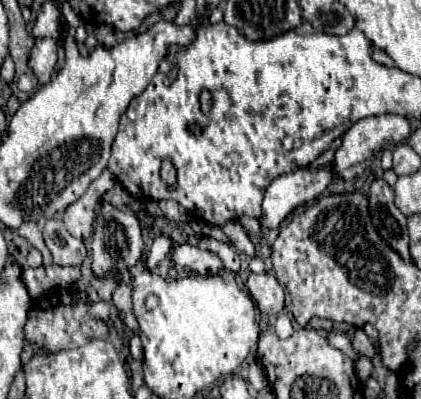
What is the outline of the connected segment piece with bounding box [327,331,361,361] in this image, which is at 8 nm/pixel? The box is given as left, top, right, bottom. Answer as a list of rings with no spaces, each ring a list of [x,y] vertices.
[[[335,331],[335,333],[329,333],[327,335],[327,339],[329,339],[329,343],[333,345],[333,347],[337,347],[339,351],[343,351],[347,357],[351,357],[353,361],[357,361],[361,355],[355,351],[355,347],[351,345],[351,339],[345,335],[345,333],[341,333],[341,331]]]

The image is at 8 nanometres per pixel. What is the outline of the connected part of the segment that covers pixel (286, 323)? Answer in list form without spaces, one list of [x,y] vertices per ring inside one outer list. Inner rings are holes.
[[[285,313],[277,315],[277,323],[275,323],[275,331],[281,339],[287,339],[293,335],[293,327],[291,327],[291,319]]]

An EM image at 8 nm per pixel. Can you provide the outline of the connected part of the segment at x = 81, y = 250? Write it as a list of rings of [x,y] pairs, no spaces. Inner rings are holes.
[[[49,219],[43,227],[43,239],[55,265],[81,265],[87,251],[81,239],[75,239],[61,219]]]

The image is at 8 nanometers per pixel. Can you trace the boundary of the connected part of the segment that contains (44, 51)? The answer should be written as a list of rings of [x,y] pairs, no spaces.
[[[39,39],[33,47],[29,65],[35,71],[39,83],[47,83],[51,79],[51,73],[57,63],[57,41],[53,39]]]

